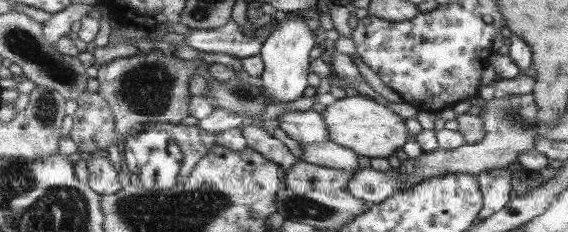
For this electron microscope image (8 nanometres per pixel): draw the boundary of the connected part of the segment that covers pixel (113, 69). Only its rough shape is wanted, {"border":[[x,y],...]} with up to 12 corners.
{"border":[[162,51],[98,69],[118,135],[180,124],[203,59]]}

